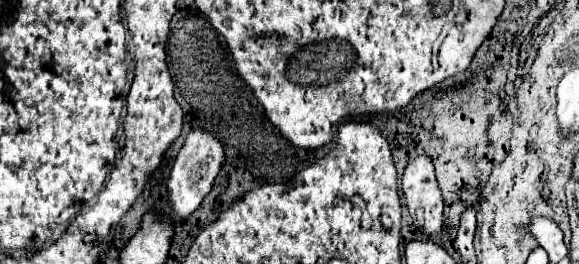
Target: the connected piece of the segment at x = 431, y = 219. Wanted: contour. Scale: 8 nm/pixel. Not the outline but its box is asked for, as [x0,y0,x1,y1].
[402,155,442,235]

